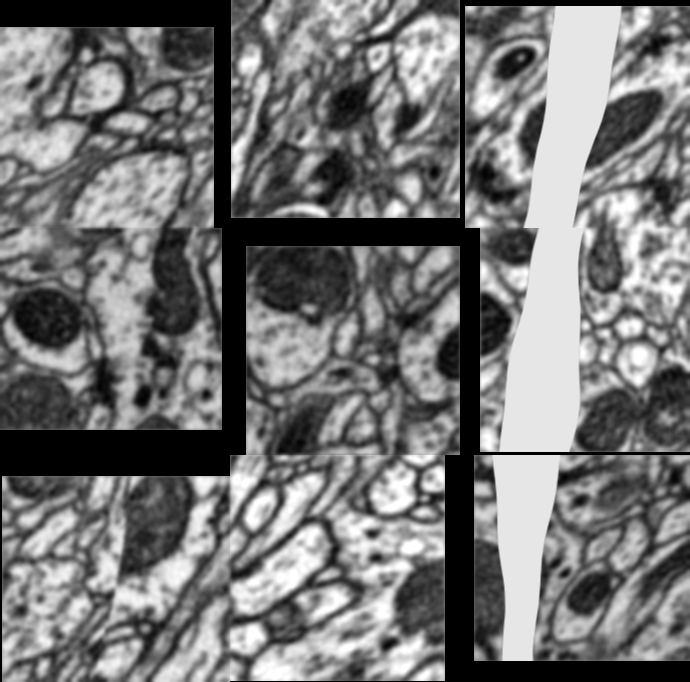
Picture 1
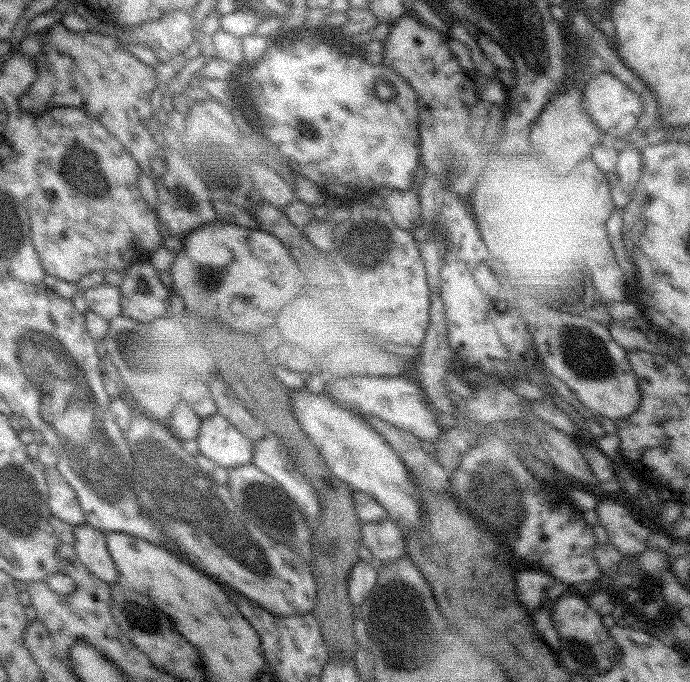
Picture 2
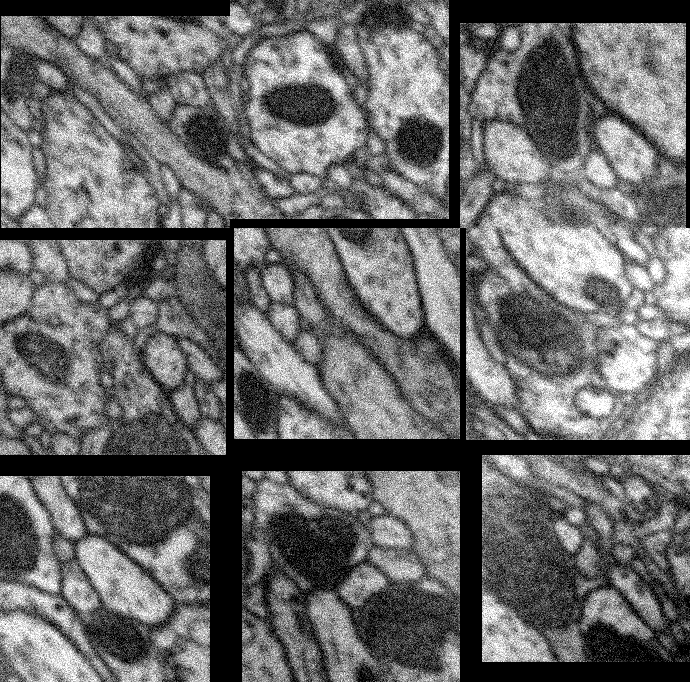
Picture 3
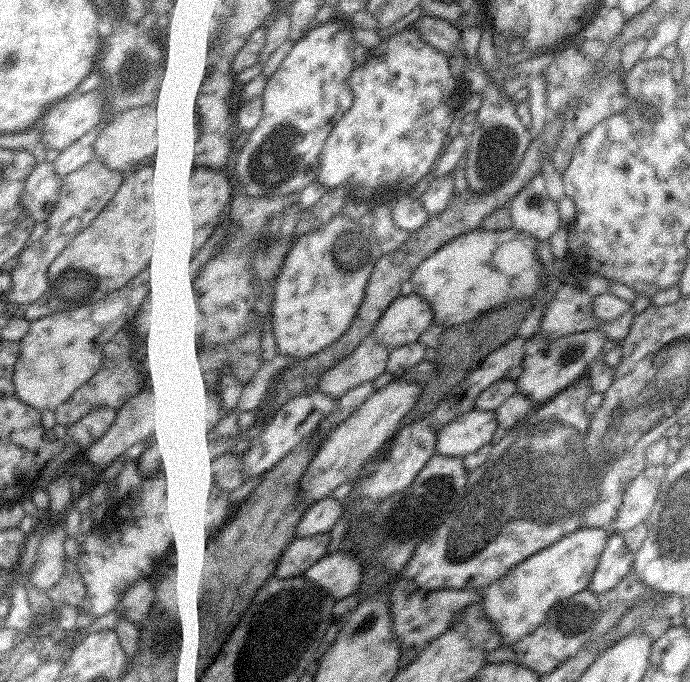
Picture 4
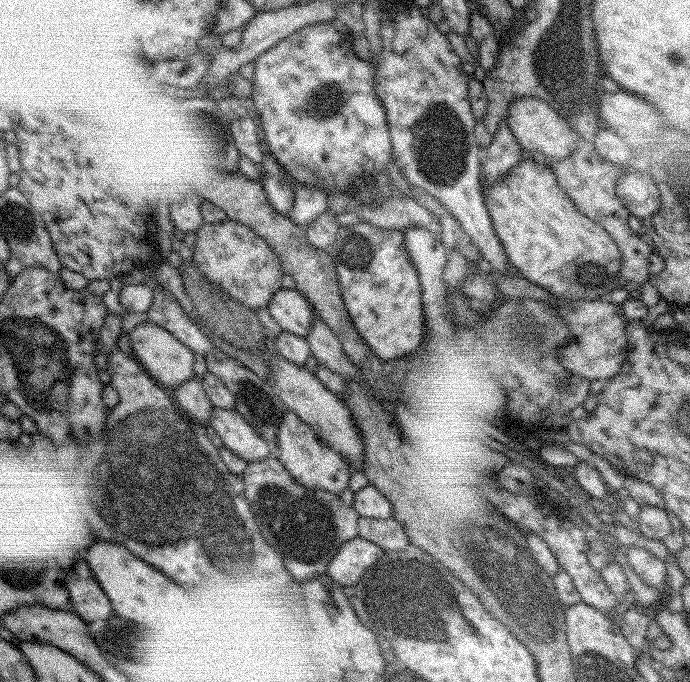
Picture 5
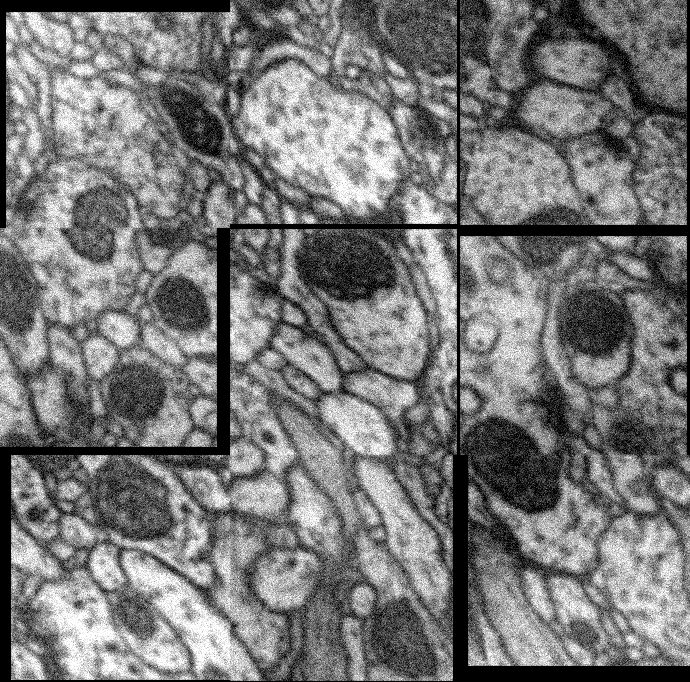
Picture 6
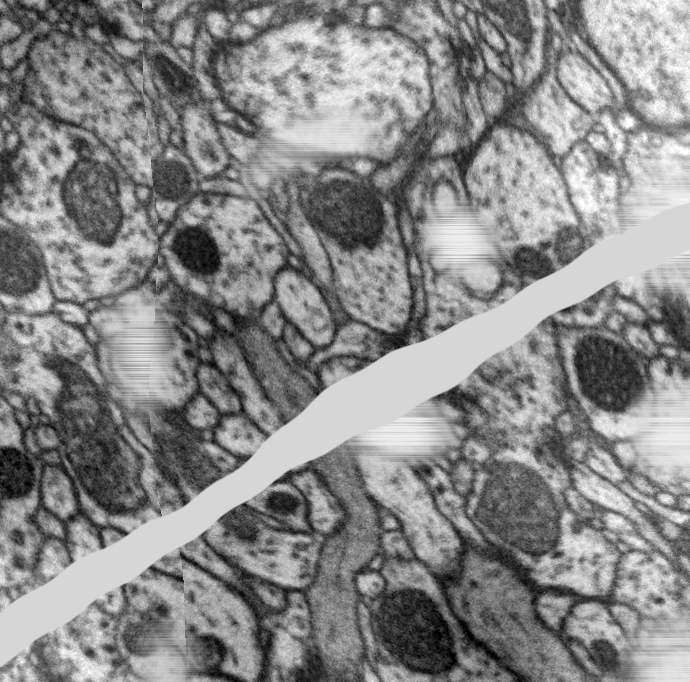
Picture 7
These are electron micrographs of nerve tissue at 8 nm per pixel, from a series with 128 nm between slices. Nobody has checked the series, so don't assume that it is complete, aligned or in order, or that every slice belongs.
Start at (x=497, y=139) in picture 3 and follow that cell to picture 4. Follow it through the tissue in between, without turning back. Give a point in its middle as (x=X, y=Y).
(x=132, y=136)

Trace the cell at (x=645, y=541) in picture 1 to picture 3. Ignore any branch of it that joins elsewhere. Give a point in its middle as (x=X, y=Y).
(x=82, y=597)

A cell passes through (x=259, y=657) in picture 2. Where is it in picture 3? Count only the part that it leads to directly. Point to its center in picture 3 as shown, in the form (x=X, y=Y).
(x=126, y=589)

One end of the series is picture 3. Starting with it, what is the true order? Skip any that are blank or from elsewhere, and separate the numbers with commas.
3, 5, 4, 2, 7, 6, 1

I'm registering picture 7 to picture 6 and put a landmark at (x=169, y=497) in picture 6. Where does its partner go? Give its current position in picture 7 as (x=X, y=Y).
(x=149, y=479)

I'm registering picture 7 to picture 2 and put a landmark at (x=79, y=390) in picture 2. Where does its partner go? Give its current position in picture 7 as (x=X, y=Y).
(x=81, y=383)

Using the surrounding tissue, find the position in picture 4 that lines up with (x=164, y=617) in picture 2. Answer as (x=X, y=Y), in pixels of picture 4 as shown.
(x=556, y=610)

